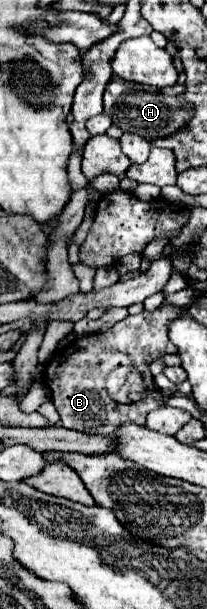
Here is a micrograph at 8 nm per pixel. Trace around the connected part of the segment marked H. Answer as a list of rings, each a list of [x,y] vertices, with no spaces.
[[[113,76],[105,88],[103,112],[111,116],[113,124],[117,124],[123,132],[139,132],[139,136],[149,142],[159,136],[171,136],[171,132],[183,128],[183,124],[187,124],[187,116],[191,116],[191,112],[183,108],[183,100],[179,100],[179,96],[165,96],[161,88],[119,80],[119,76]]]

